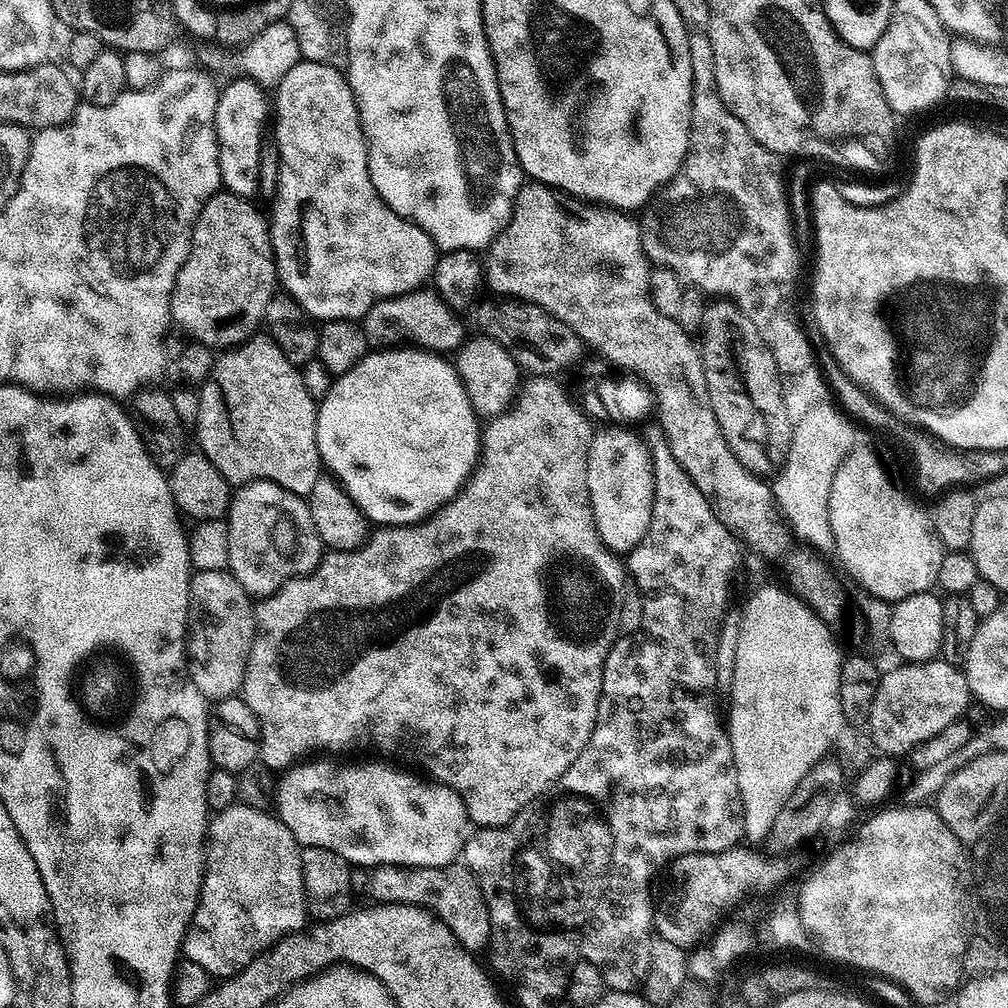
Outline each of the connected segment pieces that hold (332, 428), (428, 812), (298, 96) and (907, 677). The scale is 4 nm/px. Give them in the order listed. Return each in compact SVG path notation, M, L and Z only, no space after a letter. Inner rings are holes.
M411 346L372 350L362 358L362 362L358 362L358 366L354 366L354 370L346 370L346 374L335 377L330 390L325 396L319 397L316 410L316 441L323 467L340 481L340 485L346 489L350 498L364 511L364 515L373 525L417 524L418 521L426 519L441 506L448 504L461 491L465 480L476 465L480 453L482 424L472 409L472 403L460 382L460 376L456 373L455 367L444 360L447 359L443 355L425 352L422 348Z
M308 758L303 762L297 762L283 773L280 781L274 784L274 812L294 834L297 844L305 848L325 848L334 850L334 854L342 854L348 863L353 866L361 864L364 870L371 870L378 864L401 864L403 868L444 868L453 863L463 853L464 844L470 835L470 821L468 811L462 802L462 798L452 788L447 788L431 778L423 775L415 776L412 772L403 772L400 768L391 768L388 764L335 764L332 758Z
M301 59L285 76L275 85L276 100L274 96L274 124L276 120L276 133L274 139L280 155L280 181L276 187L276 195L271 201L270 227L272 229L272 253L276 255L276 274L283 291L293 296L309 317L320 322L329 320L355 320L359 321L379 300L391 296L401 296L407 292L423 289L432 279L432 272L436 268L438 249L436 243L414 222L402 218L374 190L374 182L370 178L368 169L368 143L364 140L364 131L360 125L360 111L356 105L354 94L348 85L348 77L341 69L334 66L323 65Z
M942 658L921 664L900 662L897 665L877 680L866 721L866 731L873 738L875 751L888 758L907 757L920 744L959 721L968 708L968 700L973 699L963 671Z

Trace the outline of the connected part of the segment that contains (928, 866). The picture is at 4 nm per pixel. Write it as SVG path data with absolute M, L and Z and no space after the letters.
M905 806L906 808L888 808L876 810L872 817L856 832L853 840L840 844L808 877L800 888L800 897L794 900L794 907L804 912L804 924L812 928L815 936L820 936L820 944L832 952L839 960L856 960L856 964L868 968L880 968L880 972L887 976L896 976L896 980L908 984L908 989L916 992L917 998L921 998L925 1006L932 1003L943 1003L943 996L951 997L959 989L962 983L962 965L964 963L964 946L966 933L962 922L962 910L960 909L960 886L958 878L954 874L954 862L958 847L958 838L942 822L942 818L932 806Z

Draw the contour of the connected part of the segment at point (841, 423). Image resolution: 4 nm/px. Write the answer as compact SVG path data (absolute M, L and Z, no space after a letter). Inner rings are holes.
M821 402L810 406L806 414L795 417L792 441L783 468L771 481L772 496L781 516L797 540L813 549L832 548L832 531L828 518L828 502L832 478L838 466L857 447L856 428L848 416L843 416L834 405Z

